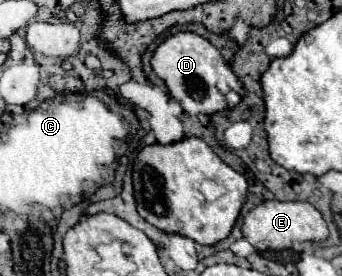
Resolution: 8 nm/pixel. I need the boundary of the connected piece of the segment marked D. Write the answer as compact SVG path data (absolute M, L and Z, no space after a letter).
M178 32L164 38L154 50L150 64L156 76L166 82L170 96L180 102L186 114L214 114L236 106L244 96L244 88L230 70L228 62L224 62L220 52L206 38L194 32Z

